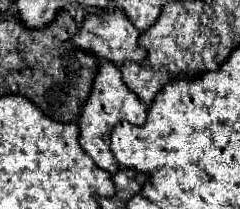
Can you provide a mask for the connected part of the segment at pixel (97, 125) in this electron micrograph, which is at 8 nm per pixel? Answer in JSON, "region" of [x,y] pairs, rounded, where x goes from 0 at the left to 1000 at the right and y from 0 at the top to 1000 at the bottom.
{"region":[[[425,297],[408,364],[392,373],[392,421],[375,469],[358,478],[350,517],[342,517],[342,555],[325,574],[325,612],[333,612],[333,699],[350,708],[350,727],[400,775],[400,794],[417,794],[425,813],[483,833],[500,813],[500,794],[483,785],[467,727],[458,727],[458,632],[475,612],[475,593],[492,574],[525,574],[558,603],[592,603],[608,584],[608,498],[592,498],[575,478],[575,459],[508,392],[508,354],[492,335],[483,306],[458,297]]]}

